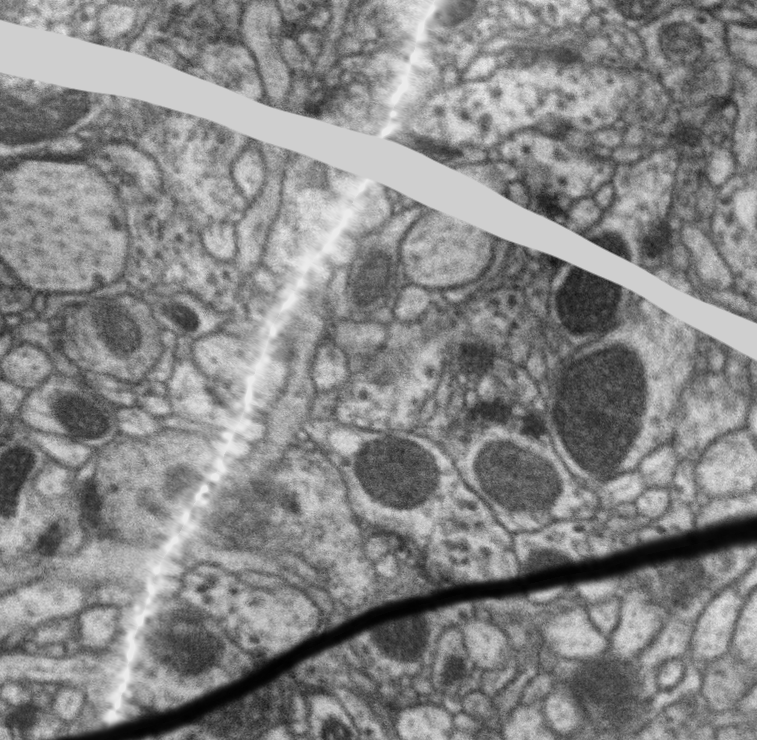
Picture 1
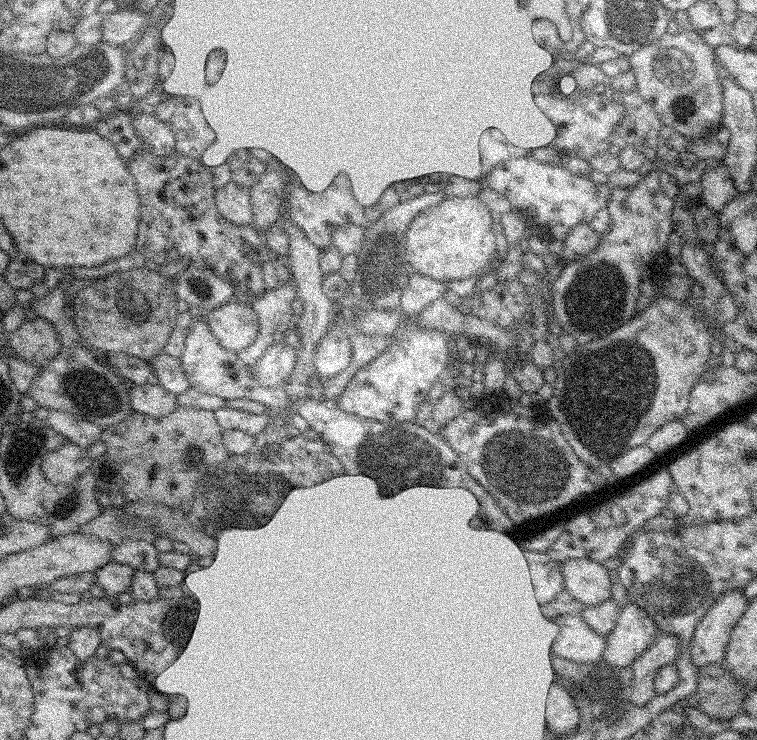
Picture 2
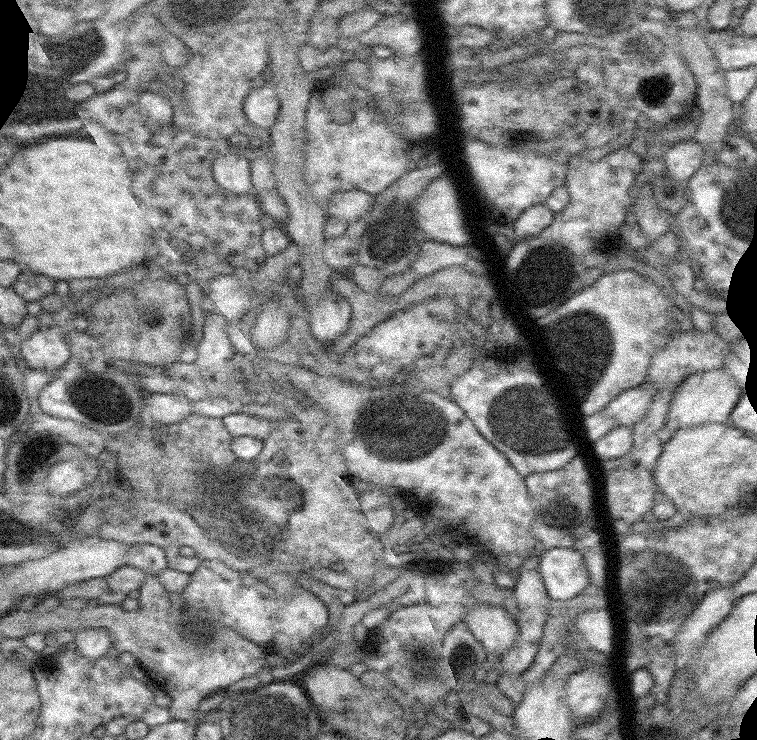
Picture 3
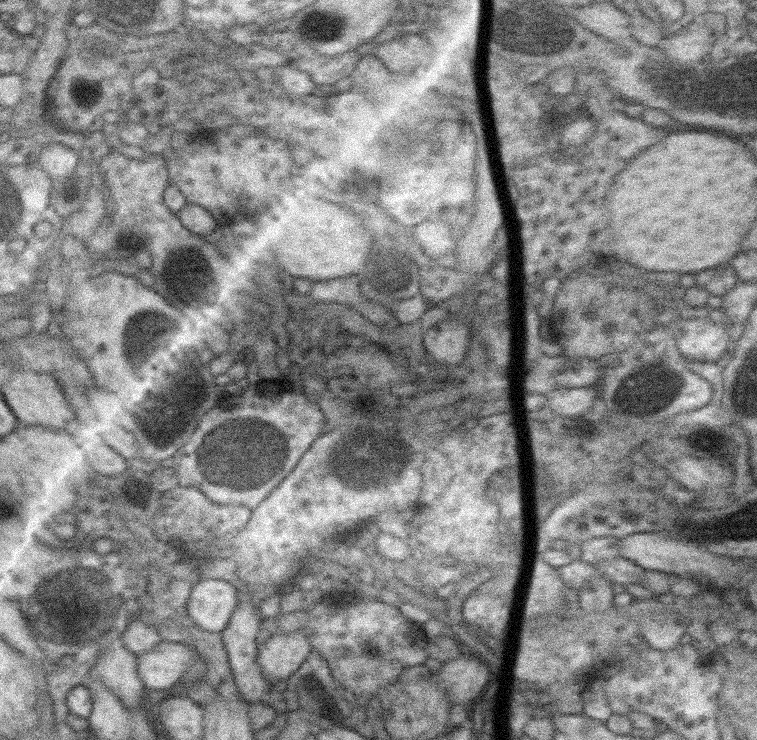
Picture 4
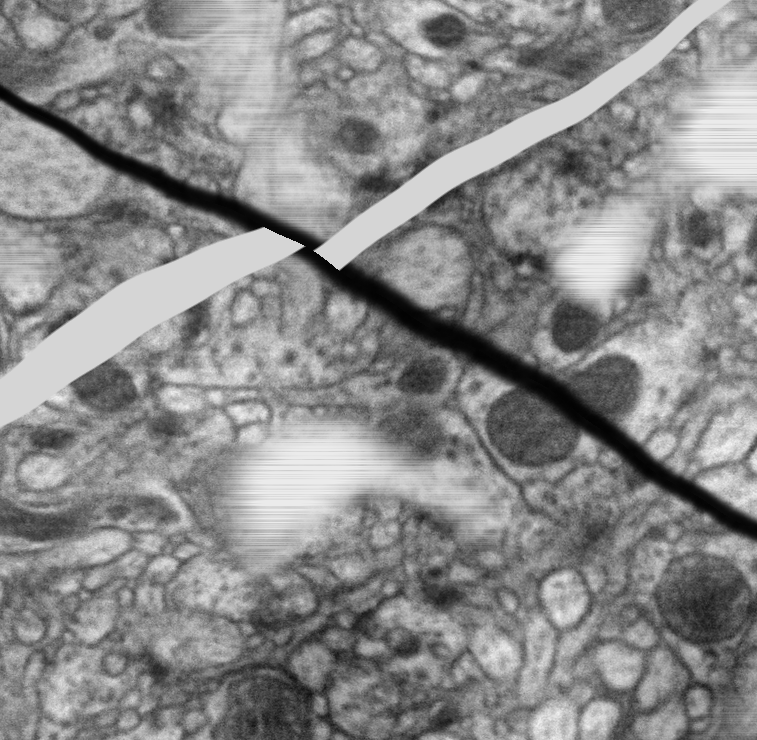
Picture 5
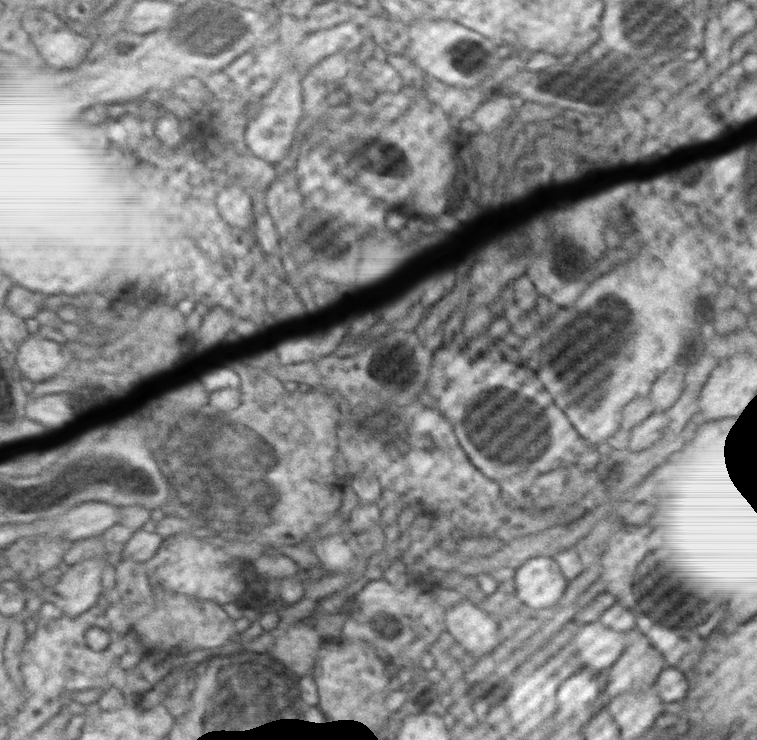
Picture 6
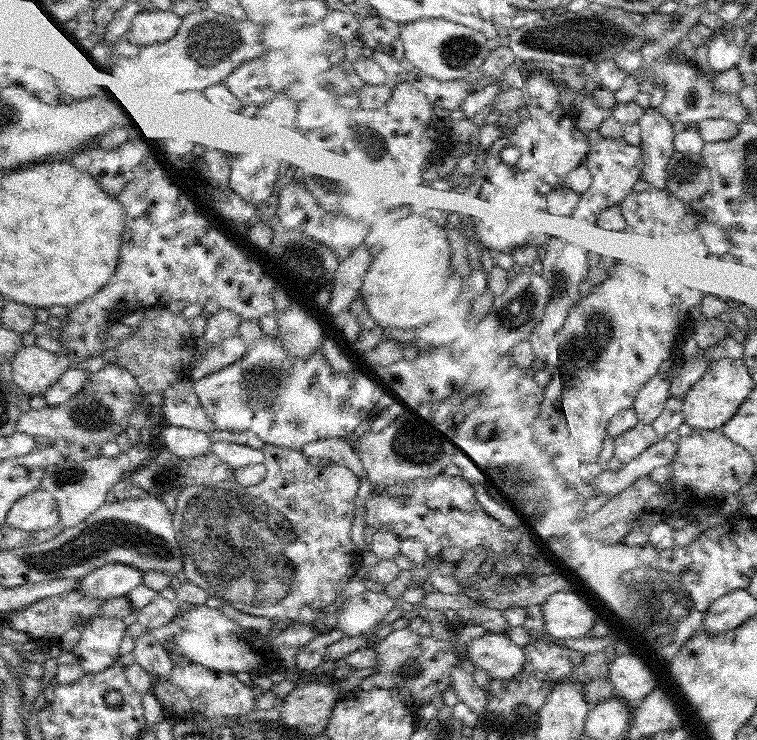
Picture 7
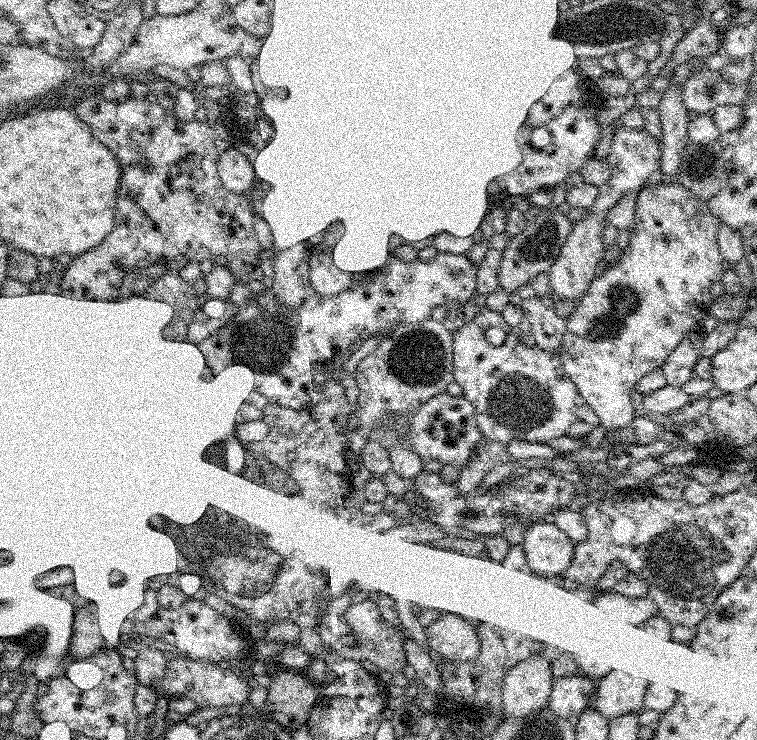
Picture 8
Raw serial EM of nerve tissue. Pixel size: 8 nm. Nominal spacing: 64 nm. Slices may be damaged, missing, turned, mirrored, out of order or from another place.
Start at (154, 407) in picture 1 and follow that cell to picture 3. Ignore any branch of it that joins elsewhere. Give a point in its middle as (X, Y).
(187, 377)

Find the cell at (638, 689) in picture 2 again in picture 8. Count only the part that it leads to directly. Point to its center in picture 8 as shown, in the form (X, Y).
(623, 731)

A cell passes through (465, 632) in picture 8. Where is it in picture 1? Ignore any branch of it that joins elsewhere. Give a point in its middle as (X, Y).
(488, 645)

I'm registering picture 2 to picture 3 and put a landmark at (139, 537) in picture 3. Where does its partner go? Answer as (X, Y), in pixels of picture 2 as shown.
(132, 532)

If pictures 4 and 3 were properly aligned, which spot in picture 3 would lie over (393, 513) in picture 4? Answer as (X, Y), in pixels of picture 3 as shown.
(375, 484)

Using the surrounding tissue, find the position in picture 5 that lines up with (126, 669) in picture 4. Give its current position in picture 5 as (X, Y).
(652, 669)

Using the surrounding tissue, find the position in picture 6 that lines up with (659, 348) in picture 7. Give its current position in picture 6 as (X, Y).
(677, 334)

